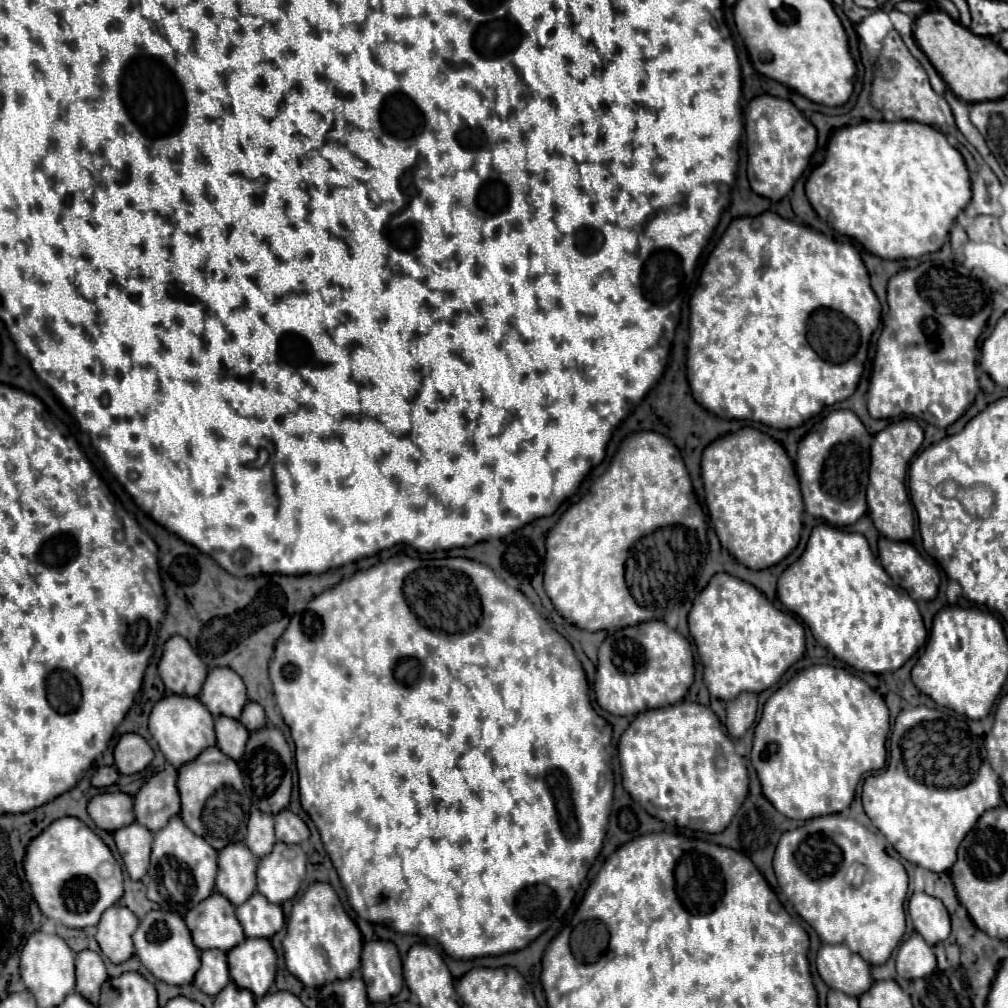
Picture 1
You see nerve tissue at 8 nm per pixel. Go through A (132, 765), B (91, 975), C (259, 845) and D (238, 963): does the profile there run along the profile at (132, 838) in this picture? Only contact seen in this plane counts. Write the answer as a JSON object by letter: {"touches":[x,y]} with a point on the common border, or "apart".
{"A":"apart","B":"apart","C":"apart","D":"apart"}

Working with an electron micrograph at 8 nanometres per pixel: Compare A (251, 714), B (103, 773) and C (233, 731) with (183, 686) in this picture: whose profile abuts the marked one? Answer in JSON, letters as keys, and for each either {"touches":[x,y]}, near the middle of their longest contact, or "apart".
{"A":"apart","B":"apart","C":"apart"}

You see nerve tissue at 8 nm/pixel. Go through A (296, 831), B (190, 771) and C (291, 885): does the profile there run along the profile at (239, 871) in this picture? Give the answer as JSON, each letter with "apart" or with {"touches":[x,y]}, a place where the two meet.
{"A":"apart","B":{"touches":[230,845]},"C":{"touches":[255,874]}}

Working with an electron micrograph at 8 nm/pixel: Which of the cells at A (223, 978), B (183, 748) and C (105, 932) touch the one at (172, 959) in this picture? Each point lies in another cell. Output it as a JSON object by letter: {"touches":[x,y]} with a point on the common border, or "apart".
{"A":{"touches":[198,969]},"B":"apart","C":{"touches":[132,939]}}

